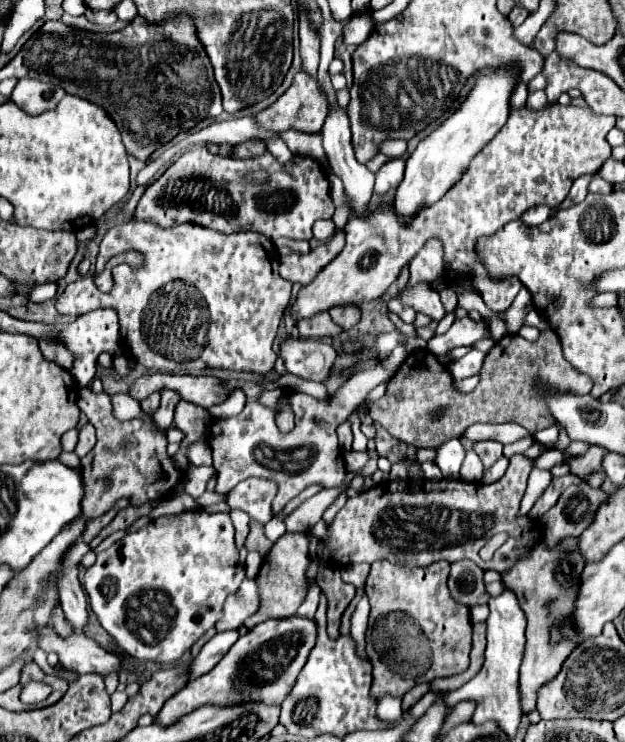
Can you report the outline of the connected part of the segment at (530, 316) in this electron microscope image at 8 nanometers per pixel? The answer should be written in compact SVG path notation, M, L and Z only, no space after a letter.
M531 310L525 317L524 325L538 328L540 331L548 328L548 323L536 310Z

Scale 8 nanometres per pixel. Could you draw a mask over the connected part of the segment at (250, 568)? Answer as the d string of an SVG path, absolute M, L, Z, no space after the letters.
M249 551L249 553L247 553L247 561L245 561L245 571L247 571L247 575L249 575L249 577L257 577L261 563L263 563L261 553L259 553L259 551Z

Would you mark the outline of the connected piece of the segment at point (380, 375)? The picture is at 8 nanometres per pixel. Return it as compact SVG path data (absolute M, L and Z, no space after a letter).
M379 365L375 369L355 373L325 399L315 399L305 393L291 393L287 399L295 413L295 427L289 433L281 433L273 419L275 411L257 401L261 393L257 383L225 381L225 385L231 385L231 389L241 387L247 393L247 405L237 417L219 419L211 425L209 445L213 449L213 467L217 471L217 493L231 491L247 477L273 479L279 485L277 497L273 499L273 515L277 515L293 497L311 485L321 485L325 489L343 487L347 469L337 443L335 427L347 421L347 417L365 401L367 393L387 377L389 373Z

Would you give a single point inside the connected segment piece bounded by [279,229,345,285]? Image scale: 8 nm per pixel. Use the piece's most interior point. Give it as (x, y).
(296, 268)

